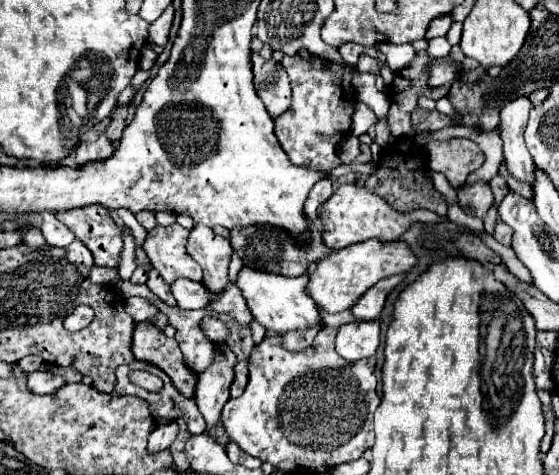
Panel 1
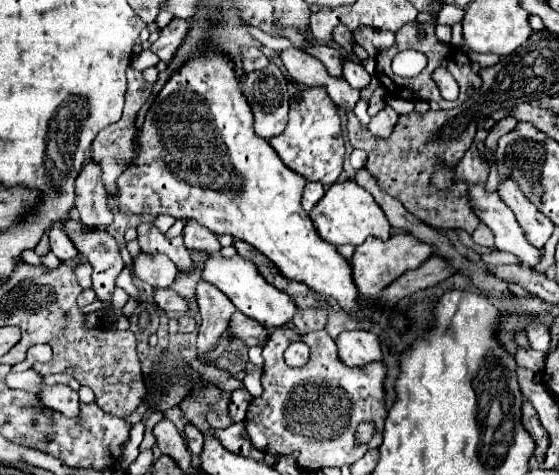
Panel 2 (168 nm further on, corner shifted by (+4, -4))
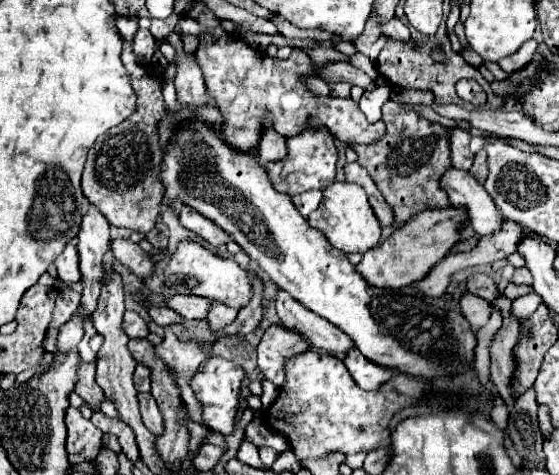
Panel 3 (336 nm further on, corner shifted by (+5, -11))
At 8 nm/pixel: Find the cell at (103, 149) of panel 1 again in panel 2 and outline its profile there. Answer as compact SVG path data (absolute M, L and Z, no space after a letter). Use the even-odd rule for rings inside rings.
M89 160L83 166L83 170L79 172L77 180L75 180L75 208L79 210L81 222L87 228L101 228L101 230L105 230L105 226L113 220L113 212L107 206L107 202L109 202L109 194L107 194L103 182L101 182L101 164L97 164L95 160Z

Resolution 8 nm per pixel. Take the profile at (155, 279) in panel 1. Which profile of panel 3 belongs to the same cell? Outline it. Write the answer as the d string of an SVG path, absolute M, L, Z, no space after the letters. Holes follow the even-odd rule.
M172 295L166 301L168 301L168 307L174 309L184 319L206 319L212 307L208 299L198 299L196 295Z

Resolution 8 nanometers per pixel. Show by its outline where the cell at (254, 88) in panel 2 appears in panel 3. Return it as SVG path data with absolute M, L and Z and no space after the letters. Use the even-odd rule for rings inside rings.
M266 129L262 139L260 139L260 147L258 147L258 159L262 165L270 163L270 161L282 161L286 157L288 149L286 149L286 139L282 135L278 135L272 129Z

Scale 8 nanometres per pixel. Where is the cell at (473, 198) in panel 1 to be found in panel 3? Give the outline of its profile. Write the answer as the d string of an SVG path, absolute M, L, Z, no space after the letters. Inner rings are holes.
M448 129L450 139L450 153L452 153L452 165L468 171L474 161L474 153L470 151L470 139L472 135L462 129Z

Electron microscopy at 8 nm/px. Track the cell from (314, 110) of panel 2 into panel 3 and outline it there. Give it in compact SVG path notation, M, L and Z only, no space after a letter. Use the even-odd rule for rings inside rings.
M306 129L300 135L286 139L288 143L288 155L286 159L278 163L266 163L266 173L270 177L270 183L274 185L276 191L284 195L300 195L310 189L326 189L328 185L334 183L336 175L336 159L338 151L334 145L334 137L326 129Z

